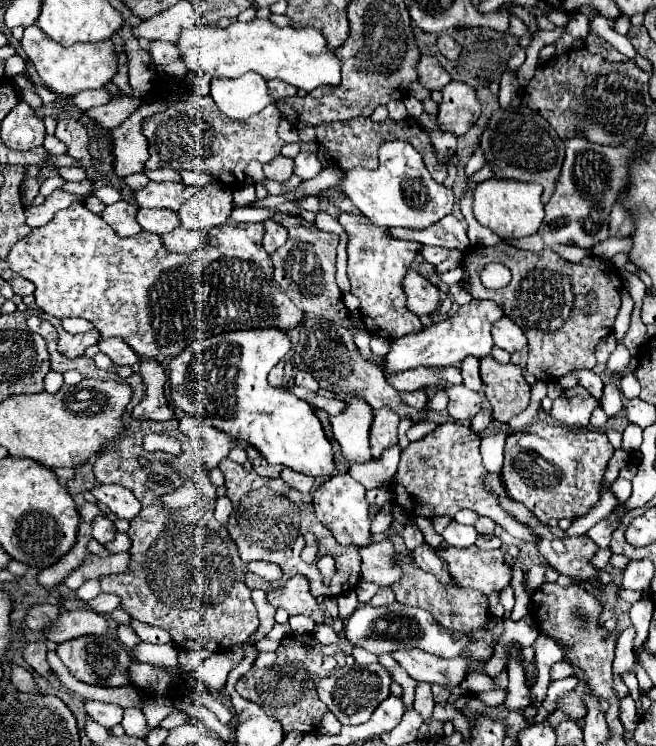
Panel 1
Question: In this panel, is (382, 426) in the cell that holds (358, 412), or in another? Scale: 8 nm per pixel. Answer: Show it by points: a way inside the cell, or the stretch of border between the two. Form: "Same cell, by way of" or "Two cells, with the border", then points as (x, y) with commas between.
Two cells, with the border (373, 459), (369, 443), (369, 433), (374, 419), (374, 411)

